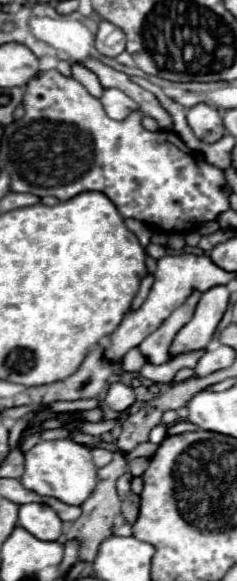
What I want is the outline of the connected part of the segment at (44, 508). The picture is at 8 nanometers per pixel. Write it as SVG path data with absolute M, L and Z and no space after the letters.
M44 503L20 505L18 525L42 541L56 541L62 535L60 517Z

